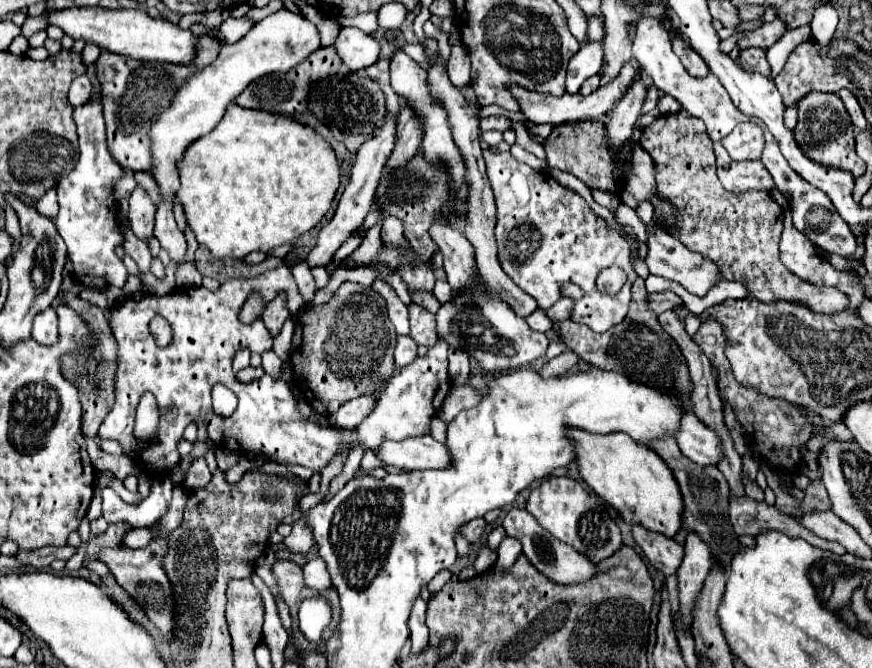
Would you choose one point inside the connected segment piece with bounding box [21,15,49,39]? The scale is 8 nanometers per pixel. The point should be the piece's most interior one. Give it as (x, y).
(32, 25)

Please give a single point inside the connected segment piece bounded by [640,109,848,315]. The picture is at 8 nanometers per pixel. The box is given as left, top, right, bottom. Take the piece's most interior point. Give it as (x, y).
(740, 233)

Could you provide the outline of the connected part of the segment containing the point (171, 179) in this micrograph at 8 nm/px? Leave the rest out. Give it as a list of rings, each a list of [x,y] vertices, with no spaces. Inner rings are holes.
[[[280,9],[280,11],[264,17],[260,23],[256,23],[240,41],[236,41],[232,45],[226,43],[214,63],[210,63],[208,67],[190,75],[182,83],[180,91],[176,91],[168,111],[162,111],[160,119],[156,119],[156,123],[152,123],[150,173],[158,185],[158,191],[160,191],[156,223],[154,223],[154,237],[170,253],[172,261],[184,263],[184,255],[186,255],[186,239],[184,239],[184,233],[176,227],[174,213],[172,213],[174,201],[176,201],[176,191],[180,189],[176,165],[182,159],[184,151],[190,147],[192,141],[210,133],[218,125],[226,107],[236,99],[236,95],[240,95],[240,91],[244,91],[244,87],[248,87],[248,83],[252,83],[260,75],[268,75],[268,73],[276,73],[276,71],[284,73],[292,67],[296,67],[318,47],[320,47],[320,33],[318,33],[316,25],[310,23],[300,13]]]

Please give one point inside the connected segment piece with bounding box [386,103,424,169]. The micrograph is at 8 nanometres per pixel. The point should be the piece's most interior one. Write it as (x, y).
(409, 131)

